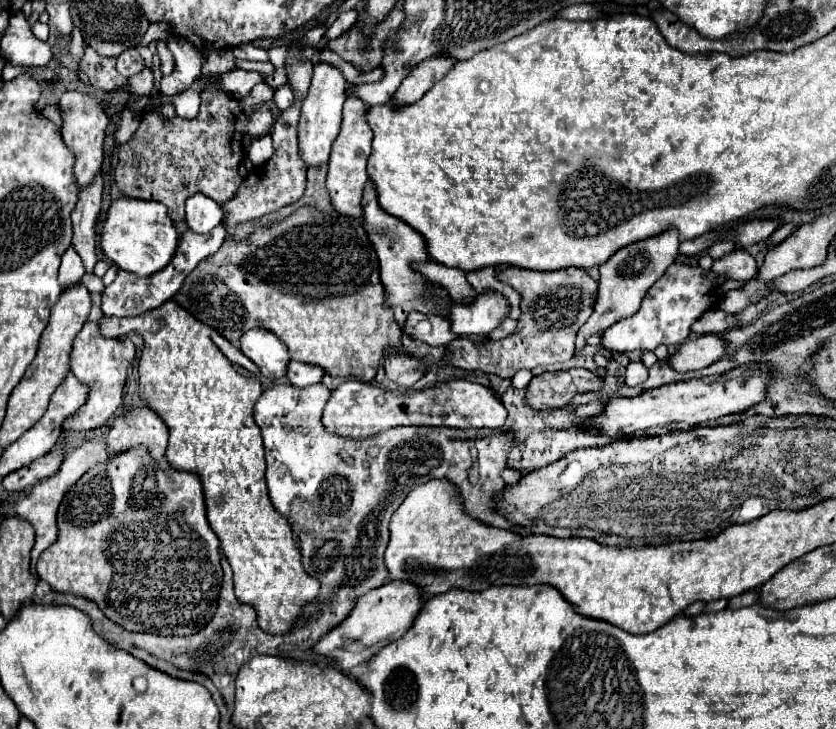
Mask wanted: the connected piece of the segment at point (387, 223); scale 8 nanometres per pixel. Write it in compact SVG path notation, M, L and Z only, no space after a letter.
M372 181L368 183L364 197L362 197L362 209L364 209L364 229L368 233L370 243L374 245L378 259L380 259L380 279L384 283L388 301L392 305L410 301L410 299L418 299L422 295L430 295L434 289L426 285L426 279L416 273L410 267L410 261L426 261L428 253L426 253L426 243L420 237L420 233L416 233L412 227L408 227L406 223L402 223L400 219L396 219L394 215L386 213L376 199L376 189L372 187Z

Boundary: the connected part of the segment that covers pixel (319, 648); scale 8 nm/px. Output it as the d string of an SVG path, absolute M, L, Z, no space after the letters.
M388 581L382 587L372 589L360 599L356 599L348 619L344 619L340 627L334 627L324 639L320 639L320 643L316 643L312 651L324 657L330 657L338 669L348 671L360 663L370 661L372 655L376 655L376 651L400 639L412 627L412 621L418 615L416 611L420 611L422 603L424 599L418 587L414 587L412 583Z

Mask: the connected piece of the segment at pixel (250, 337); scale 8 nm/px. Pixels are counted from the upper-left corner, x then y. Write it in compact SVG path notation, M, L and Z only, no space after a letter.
M250 329L240 339L240 349L260 367L260 373L264 377L276 381L286 375L290 363L288 347L284 347L284 343L280 343L280 339L276 339L276 335L270 331Z

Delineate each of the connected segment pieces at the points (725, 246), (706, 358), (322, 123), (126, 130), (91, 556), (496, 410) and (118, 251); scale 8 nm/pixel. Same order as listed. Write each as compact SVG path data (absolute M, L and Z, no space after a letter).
M724 239L724 241L718 241L718 243L714 243L714 245L708 249L708 255L710 255L712 259L720 259L720 257L728 255L728 253L730 253L734 247L736 247L736 245L734 245L734 241L730 241L730 239Z
M704 335L682 343L676 353L668 357L668 365L678 373L686 373L708 367L720 359L720 355L724 355L724 339L720 335Z
M324 61L314 65L312 83L310 83L308 95L306 95L306 99L302 101L302 107L300 107L300 125L298 125L300 155L310 167L326 163L328 157L330 157L330 147L332 147L334 139L340 133L342 103L346 99L346 95L344 95L346 87L348 87L348 81L340 73L340 69L336 69L334 65L324 63Z
M124 109L120 116L119 127L115 133L115 139L120 144L127 142L135 131L138 129L141 119L142 111Z
M136 447L132 451L122 451L120 455L110 455L104 463L96 463L94 467L90 467L84 473L84 477L80 479L80 483L76 483L76 485L72 485L72 489L68 489L68 495L64 495L64 499L60 503L56 521L58 521L58 539L56 539L56 543L52 543L52 547L48 547L48 551L44 551L40 555L40 559L36 563L36 573L42 581L46 581L58 593L72 593L72 595L86 597L86 599L94 601L110 621L122 625L128 631L138 631L138 633L194 635L200 631L200 627L204 627L212 619L212 615L216 611L220 583L222 583L220 541L206 521L202 483L190 471L178 471L178 469L170 467L166 457L160 459L160 463L156 463L156 459L152 459L148 455L148 451L144 451L144 447Z
M350 379L340 383L322 415L322 423L326 431L338 433L352 439L366 439L380 431L386 431L390 427L398 425L428 425L428 427L452 427L452 429L498 429L506 421L506 409L502 401L488 389L478 383L470 383L466 379L454 379L438 383L432 389L416 391L412 395L396 395L392 391L386 391L382 387Z
M118 197L112 199L106 211L102 231L100 231L100 253L110 259L120 269L132 271L138 277L150 277L152 273L164 269L178 247L178 233L174 223L166 215L166 207L156 201Z

